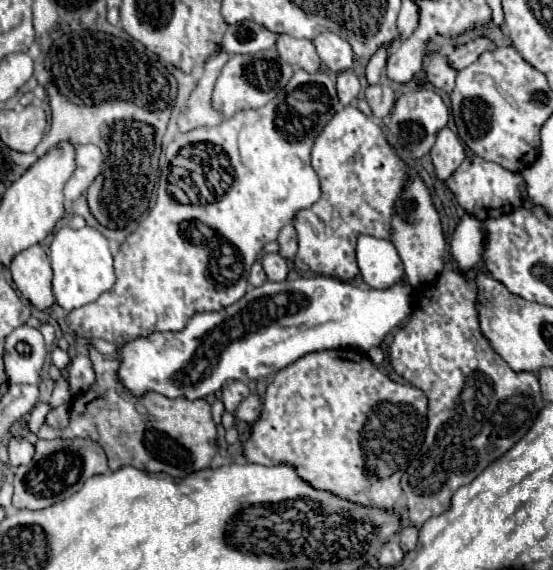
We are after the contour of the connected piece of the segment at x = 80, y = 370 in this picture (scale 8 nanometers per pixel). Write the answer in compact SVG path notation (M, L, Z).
M76 354L70 360L68 372L70 372L70 392L82 392L82 388L88 392L88 388L92 388L92 384L96 382L92 360L88 356Z

